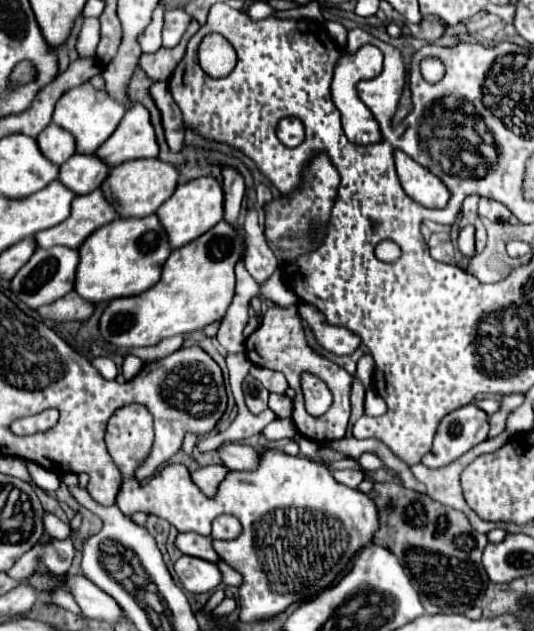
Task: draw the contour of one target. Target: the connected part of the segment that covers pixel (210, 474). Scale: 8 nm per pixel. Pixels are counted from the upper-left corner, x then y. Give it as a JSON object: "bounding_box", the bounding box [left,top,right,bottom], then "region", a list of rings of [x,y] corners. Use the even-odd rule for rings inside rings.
{"bounding_box":[192,464,226,496],"region":[[[216,464],[216,466],[204,466],[196,472],[192,472],[192,482],[200,488],[200,492],[208,494],[208,496],[214,496],[218,492],[218,484],[220,480],[226,476],[226,468],[222,464]]]}

